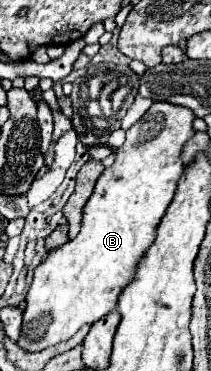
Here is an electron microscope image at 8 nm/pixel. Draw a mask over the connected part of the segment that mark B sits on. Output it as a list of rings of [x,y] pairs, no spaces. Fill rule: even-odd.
[[[155,102],[145,116],[127,130],[125,144],[117,150],[117,158],[111,168],[105,168],[99,176],[95,190],[83,206],[81,230],[73,240],[51,250],[47,258],[35,268],[35,278],[27,294],[27,308],[23,312],[23,330],[19,346],[29,352],[37,352],[59,342],[69,340],[81,326],[93,324],[109,314],[117,306],[117,298],[123,288],[133,280],[137,264],[147,248],[155,240],[155,230],[171,204],[177,180],[183,174],[183,162],[179,158],[183,144],[193,136],[195,114],[183,106],[171,106],[169,102]]]

